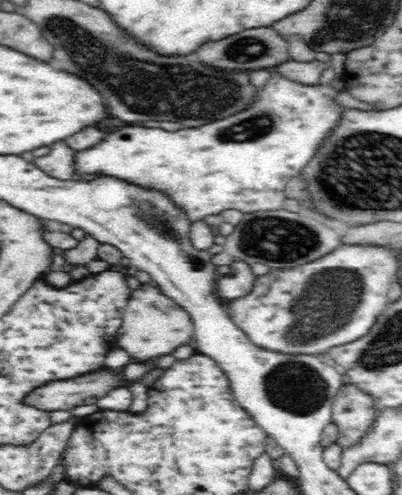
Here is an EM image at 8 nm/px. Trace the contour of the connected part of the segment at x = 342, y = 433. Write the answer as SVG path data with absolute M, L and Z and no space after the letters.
M350 384L342 386L335 398L331 418L339 424L337 443L345 448L358 442L377 417L376 409L378 407L372 403L370 396L366 396L362 390Z

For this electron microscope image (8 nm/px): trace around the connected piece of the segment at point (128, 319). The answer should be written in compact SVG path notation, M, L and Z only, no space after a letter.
M142 283L138 288L130 289L125 312L122 328L116 334L115 346L122 347L133 358L158 358L174 352L178 346L188 344L190 338L193 338L195 329L191 316L156 284Z

